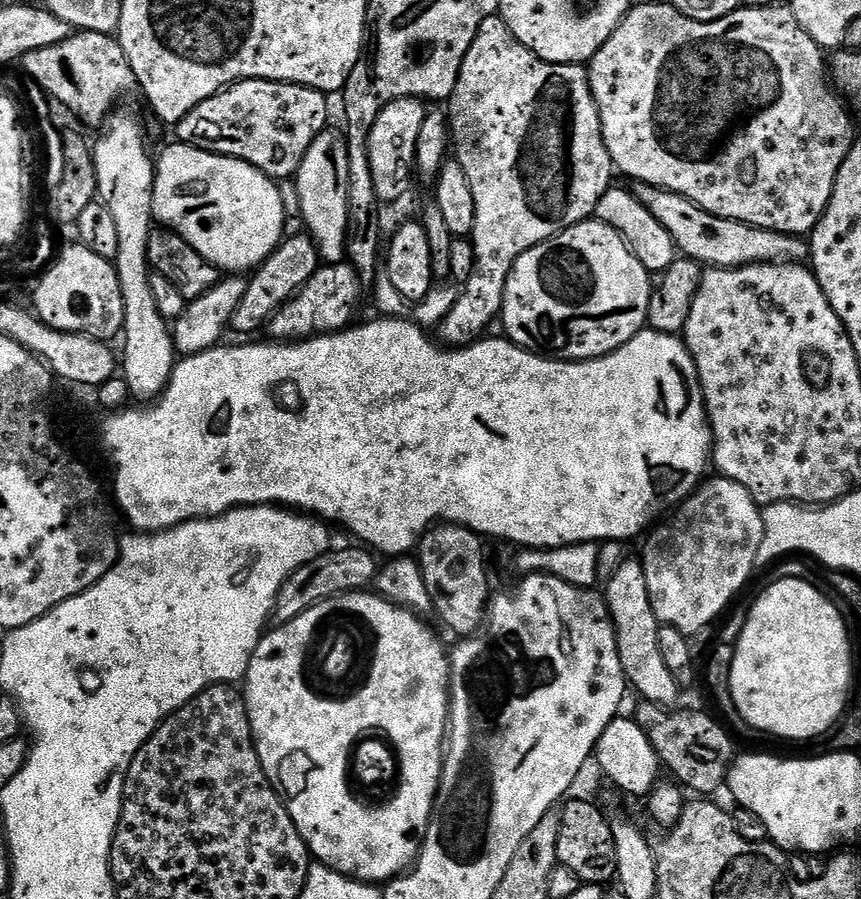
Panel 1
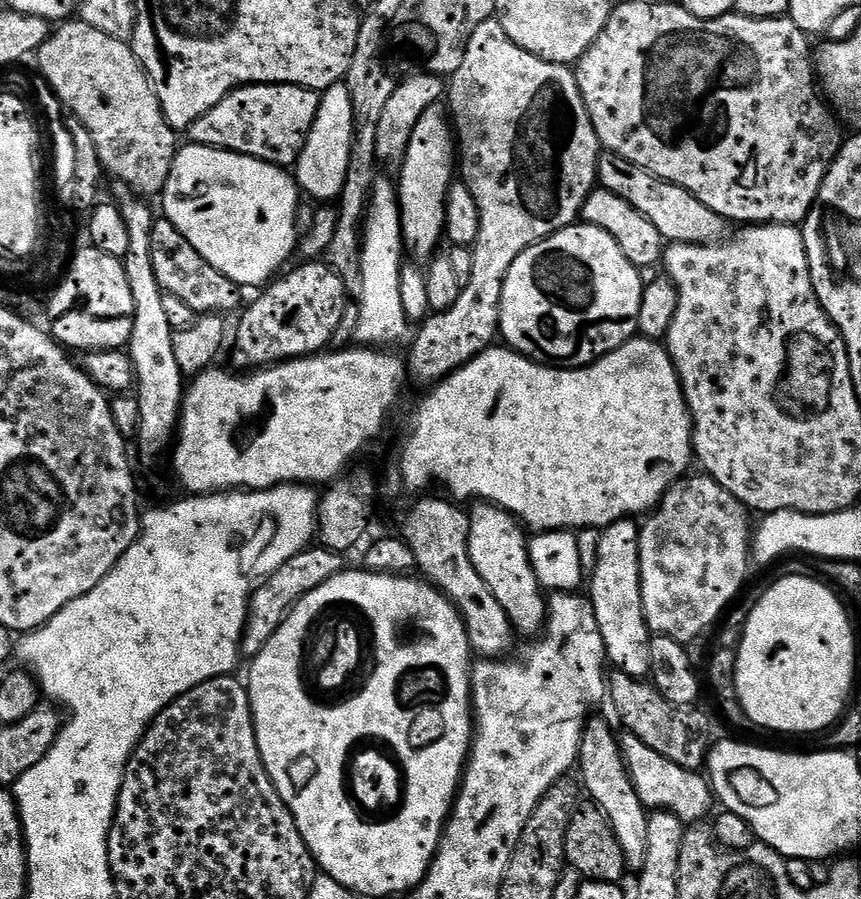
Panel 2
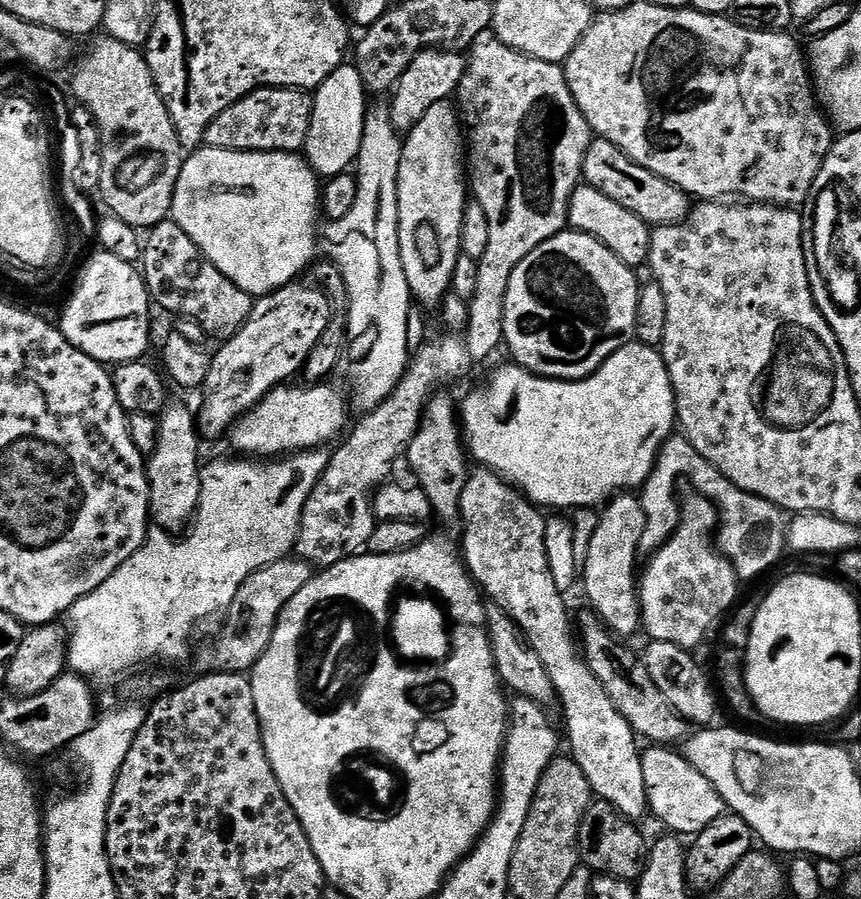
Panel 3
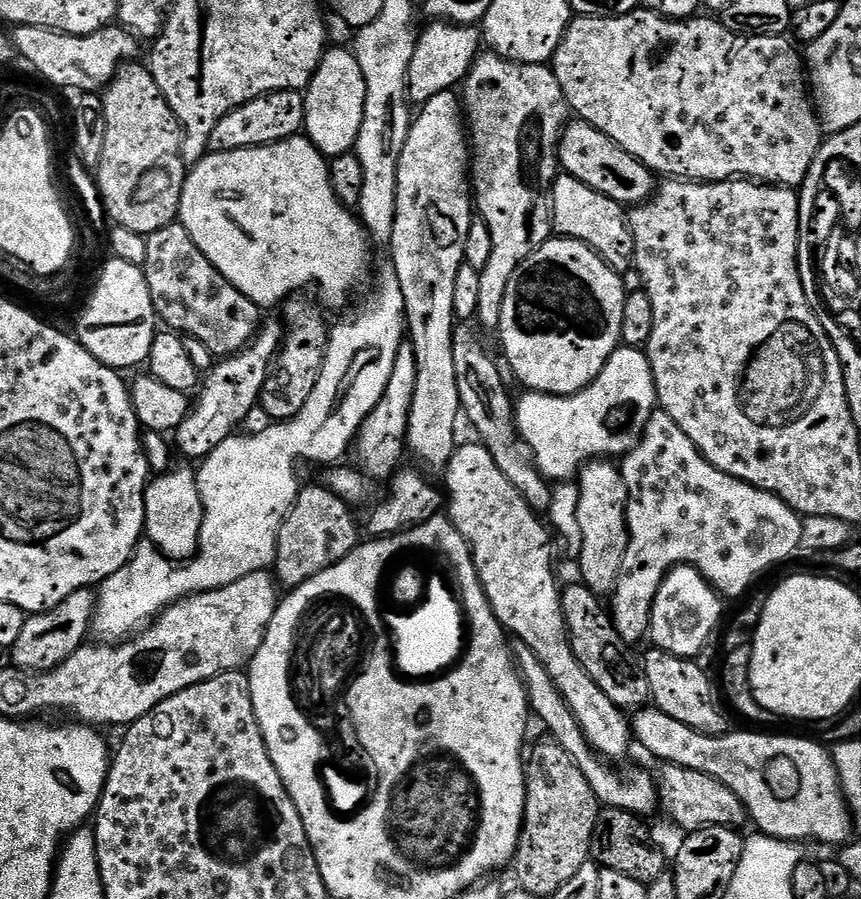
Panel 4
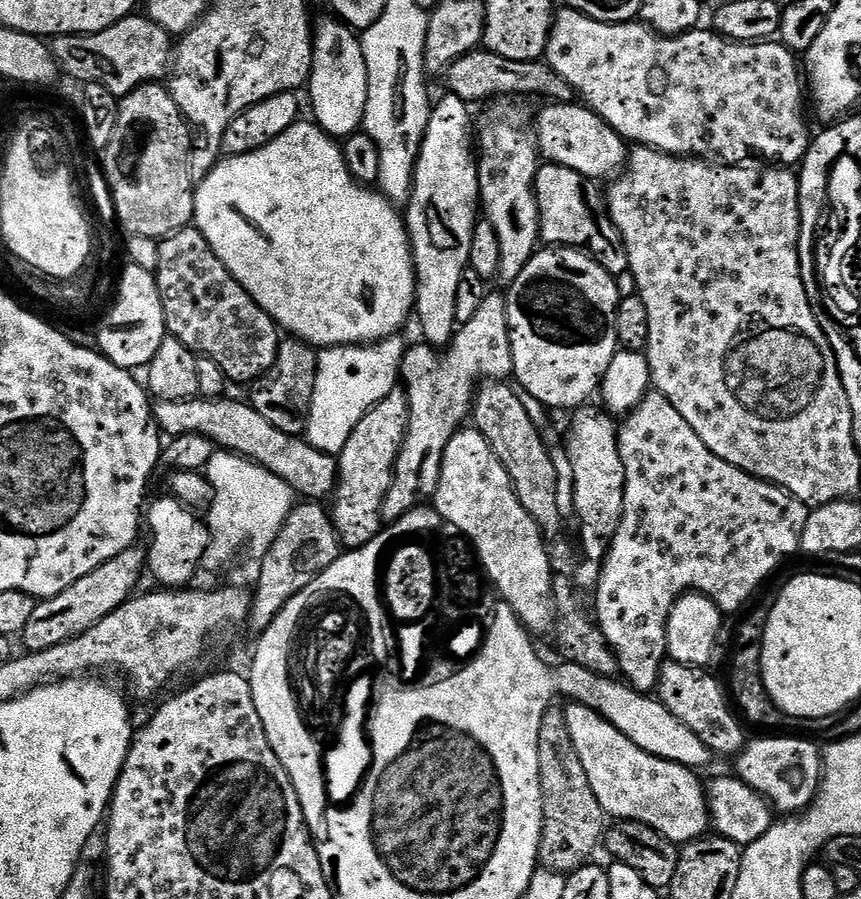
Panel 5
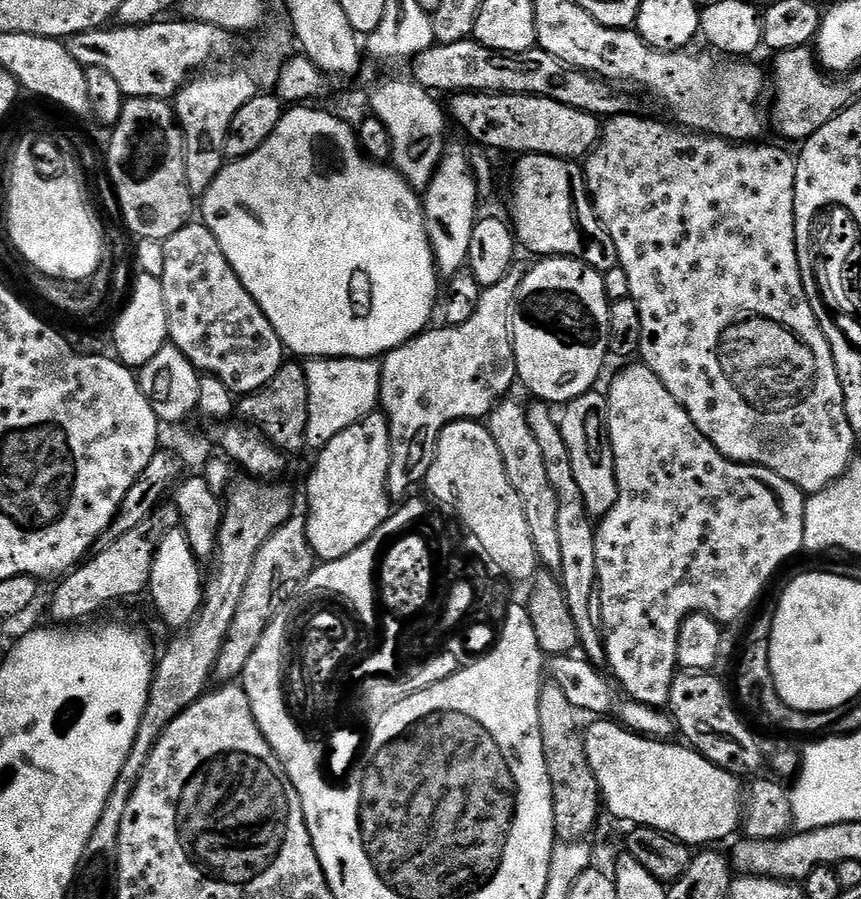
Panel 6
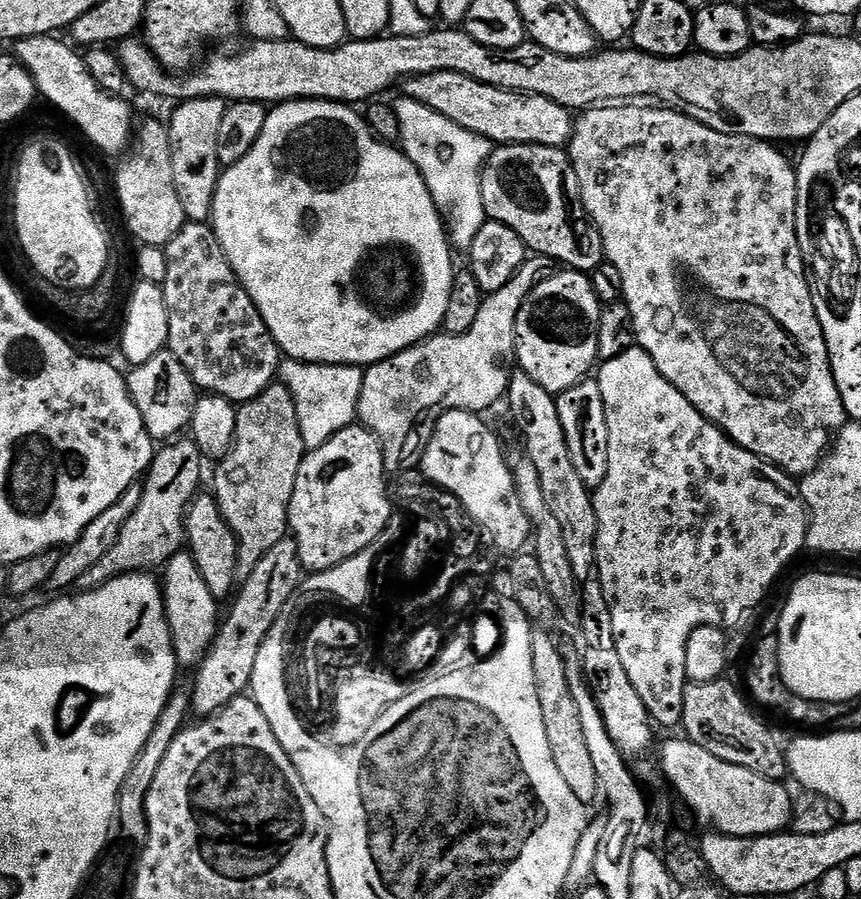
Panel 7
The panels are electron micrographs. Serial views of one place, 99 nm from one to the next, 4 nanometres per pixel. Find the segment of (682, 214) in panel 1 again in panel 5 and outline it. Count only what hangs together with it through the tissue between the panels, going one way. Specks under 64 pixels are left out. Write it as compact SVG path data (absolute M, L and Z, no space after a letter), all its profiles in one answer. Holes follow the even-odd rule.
M552 102L534 116L538 152L545 161L566 166L589 181L615 177L625 167L630 150L626 141L598 114L580 102Z

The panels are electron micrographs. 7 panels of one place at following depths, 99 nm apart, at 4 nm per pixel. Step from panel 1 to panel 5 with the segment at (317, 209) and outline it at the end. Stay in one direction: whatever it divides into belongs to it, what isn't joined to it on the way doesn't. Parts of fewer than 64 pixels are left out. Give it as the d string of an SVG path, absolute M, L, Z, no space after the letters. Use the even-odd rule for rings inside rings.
M331 19L315 25L312 34L312 73L308 76L306 93L312 99L311 119L328 136L343 138L351 136L364 123L368 75L360 36L343 20Z

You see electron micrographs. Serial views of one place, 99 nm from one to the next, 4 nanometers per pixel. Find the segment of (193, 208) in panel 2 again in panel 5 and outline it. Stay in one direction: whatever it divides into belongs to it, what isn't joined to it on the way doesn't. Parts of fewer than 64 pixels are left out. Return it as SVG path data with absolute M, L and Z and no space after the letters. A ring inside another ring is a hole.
M315 122L304 123L290 126L286 134L278 134L274 142L250 154L230 156L217 162L195 185L194 227L204 235L206 242L210 242L210 250L222 258L226 270L238 278L254 302L258 302L258 306L262 306L262 310L266 310L270 319L275 320L289 337L303 340L316 350L339 348L345 344L374 344L395 337L399 333L396 331L410 320L416 302L416 268L412 264L412 246L408 243L405 217L396 213L397 205L387 196L371 187L361 186L346 170L344 149L333 137L325 134Z

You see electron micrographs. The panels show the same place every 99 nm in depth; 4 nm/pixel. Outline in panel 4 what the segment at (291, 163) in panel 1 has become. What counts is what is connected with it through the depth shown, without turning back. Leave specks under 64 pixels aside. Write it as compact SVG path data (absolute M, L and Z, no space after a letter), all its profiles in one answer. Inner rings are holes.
M267 92L265 96L254 98L238 106L218 126L208 139L209 149L213 152L233 152L243 148L261 148L267 144L277 144L291 136L301 135L304 126L304 92Z

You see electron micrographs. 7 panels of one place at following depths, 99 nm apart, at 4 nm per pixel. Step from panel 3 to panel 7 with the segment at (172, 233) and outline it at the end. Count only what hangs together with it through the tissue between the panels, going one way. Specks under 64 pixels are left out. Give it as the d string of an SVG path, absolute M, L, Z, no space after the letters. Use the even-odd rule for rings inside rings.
M185 222L182 230L178 230L175 238L164 248L164 253L166 254L166 278L162 287L164 289L166 310L168 311L167 351L172 352L174 358L178 358L178 362L182 362L182 366L186 366L186 374L190 374L190 378L201 393L221 396L237 406L244 405L248 401L258 398L277 379L282 363L282 353L279 346L274 342L274 338L270 334L270 330L266 326L258 306L254 306L250 294L241 286L239 278L236 277L236 271L230 266L230 258L226 258L226 250L222 250L222 242L218 242L216 231L212 228L211 223Z

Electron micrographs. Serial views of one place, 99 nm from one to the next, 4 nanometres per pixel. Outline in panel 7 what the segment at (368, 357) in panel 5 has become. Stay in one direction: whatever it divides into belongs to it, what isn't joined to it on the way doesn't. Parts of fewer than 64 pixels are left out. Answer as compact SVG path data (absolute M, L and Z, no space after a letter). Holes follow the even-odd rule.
M288 358L281 363L278 376L293 395L305 449L322 446L357 419L358 398L364 381L363 367L354 364L305 364Z

